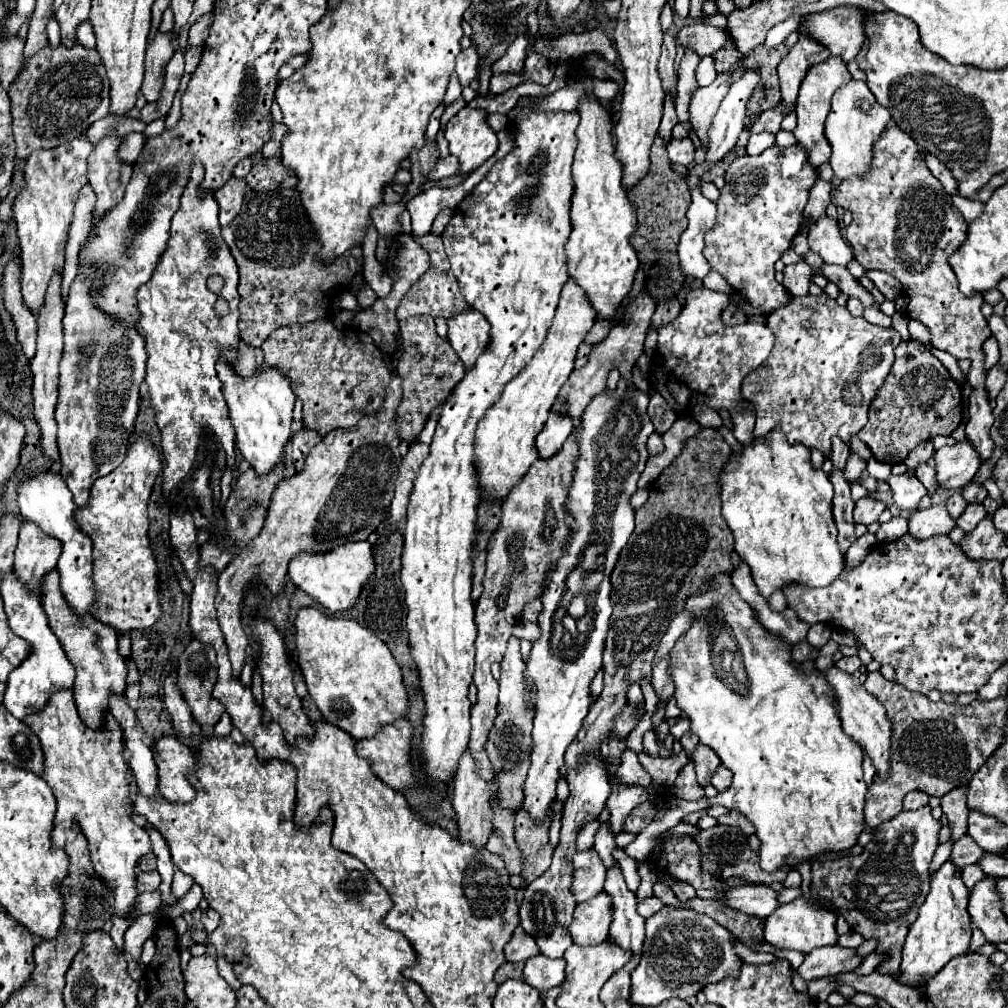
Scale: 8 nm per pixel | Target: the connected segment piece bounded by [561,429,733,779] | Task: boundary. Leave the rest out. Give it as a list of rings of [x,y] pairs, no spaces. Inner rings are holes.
[[[701,429],[687,441],[683,453],[655,479],[651,497],[637,509],[637,527],[611,575],[611,601],[615,603],[615,611],[611,615],[603,653],[605,687],[599,701],[591,705],[581,733],[577,733],[565,753],[561,779],[565,779],[567,769],[579,765],[581,753],[597,749],[601,739],[605,739],[615,715],[625,707],[629,683],[641,683],[643,677],[651,675],[651,663],[659,649],[659,641],[675,615],[683,611],[685,599],[695,593],[705,593],[717,573],[733,571],[733,533],[721,515],[719,485],[719,473],[729,463],[729,457],[731,447],[725,443],[723,435],[717,429]]]

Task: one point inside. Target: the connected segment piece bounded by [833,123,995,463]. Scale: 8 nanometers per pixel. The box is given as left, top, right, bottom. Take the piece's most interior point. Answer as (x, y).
(903, 224)

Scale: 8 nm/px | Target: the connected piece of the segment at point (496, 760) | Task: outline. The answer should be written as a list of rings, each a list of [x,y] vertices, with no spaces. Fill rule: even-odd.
[[[511,637],[505,657],[501,661],[501,691],[497,705],[497,719],[489,733],[489,741],[485,745],[491,765],[497,769],[499,779],[499,795],[497,803],[521,803],[523,799],[523,781],[529,769],[529,751],[531,751],[531,725],[533,725],[533,709],[525,705],[525,683],[523,683],[525,663],[519,653],[519,639]]]

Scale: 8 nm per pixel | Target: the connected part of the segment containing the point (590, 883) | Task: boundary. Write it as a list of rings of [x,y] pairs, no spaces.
[[[593,847],[573,855],[573,869],[577,869],[577,873],[573,873],[573,897],[577,897],[577,903],[589,901],[603,891],[607,871]]]

